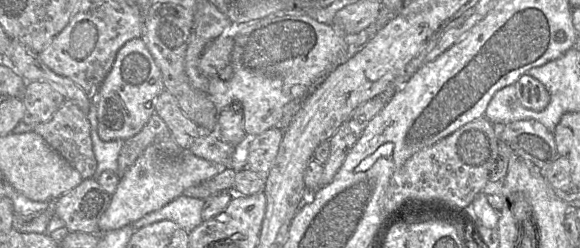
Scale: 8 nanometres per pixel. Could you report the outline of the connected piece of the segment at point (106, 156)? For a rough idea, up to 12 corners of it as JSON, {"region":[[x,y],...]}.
{"region":[[97,107],[87,113],[97,168],[118,171],[118,156],[124,140],[103,141],[97,132]]}

